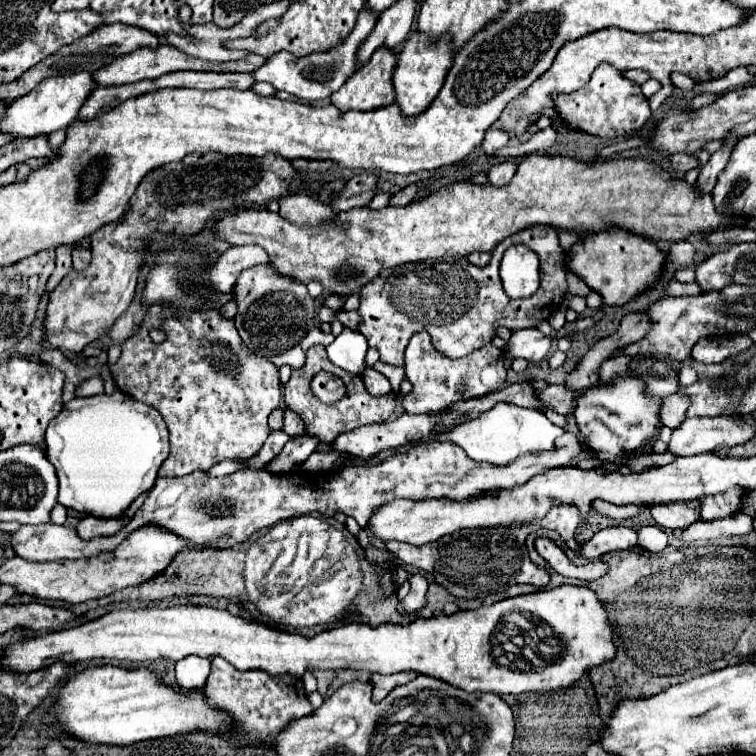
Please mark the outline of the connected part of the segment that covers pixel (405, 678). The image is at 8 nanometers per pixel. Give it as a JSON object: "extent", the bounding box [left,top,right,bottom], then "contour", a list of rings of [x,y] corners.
{"extent":[370,671,417,703],"contour":[[[405,671],[392,675],[373,674],[370,679],[370,683],[372,683],[372,701],[374,703],[382,701],[382,697],[386,697],[394,687],[406,685],[416,676],[417,673],[415,671]]]}

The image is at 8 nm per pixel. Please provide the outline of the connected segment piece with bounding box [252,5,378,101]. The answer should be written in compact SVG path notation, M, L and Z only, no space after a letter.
M364 5L362 11L358 13L358 21L356 21L354 29L334 49L324 51L324 53L310 53L306 57L294 57L292 53L280 51L280 53L268 57L268 61L260 69L256 69L252 75L256 81L266 81L266 83L274 85L278 91L286 91L286 93L296 95L306 101L330 97L336 89L342 87L342 83L350 77L350 73L354 73L356 63L358 63L356 53L362 47L362 43L366 41L366 37L372 33L376 21L378 21L378 13Z

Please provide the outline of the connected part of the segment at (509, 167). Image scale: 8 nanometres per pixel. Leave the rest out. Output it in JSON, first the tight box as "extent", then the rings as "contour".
{"extent":[486,161,516,185],"contour":[[[500,161],[500,163],[494,163],[488,171],[486,171],[486,177],[492,185],[506,185],[510,183],[510,179],[514,177],[516,173],[516,163],[514,161]]]}

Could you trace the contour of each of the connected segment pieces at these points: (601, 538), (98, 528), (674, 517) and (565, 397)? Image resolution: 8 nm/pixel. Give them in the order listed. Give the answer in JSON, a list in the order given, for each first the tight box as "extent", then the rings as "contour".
[{"extent":[580,527,638,559],"contour":[[[608,527],[598,531],[586,545],[582,545],[580,555],[588,559],[598,559],[610,551],[622,551],[634,547],[638,533],[630,527]]]},{"extent":[76,517,128,539],"contour":[[[84,517],[76,525],[76,533],[82,539],[94,539],[94,537],[102,537],[108,533],[116,533],[118,529],[124,527],[124,523],[128,523],[128,517],[118,517],[114,521],[102,521],[98,517]]]},{"extent":[652,501,700,529],"contour":[[[676,501],[666,505],[654,505],[652,517],[664,529],[686,529],[700,521],[700,501]]]},{"extent":[534,385,576,415],"contour":[[[548,385],[546,389],[538,389],[534,395],[542,403],[544,413],[552,409],[560,415],[568,415],[572,411],[572,397],[576,397],[576,391],[568,391],[562,385]]]}]

